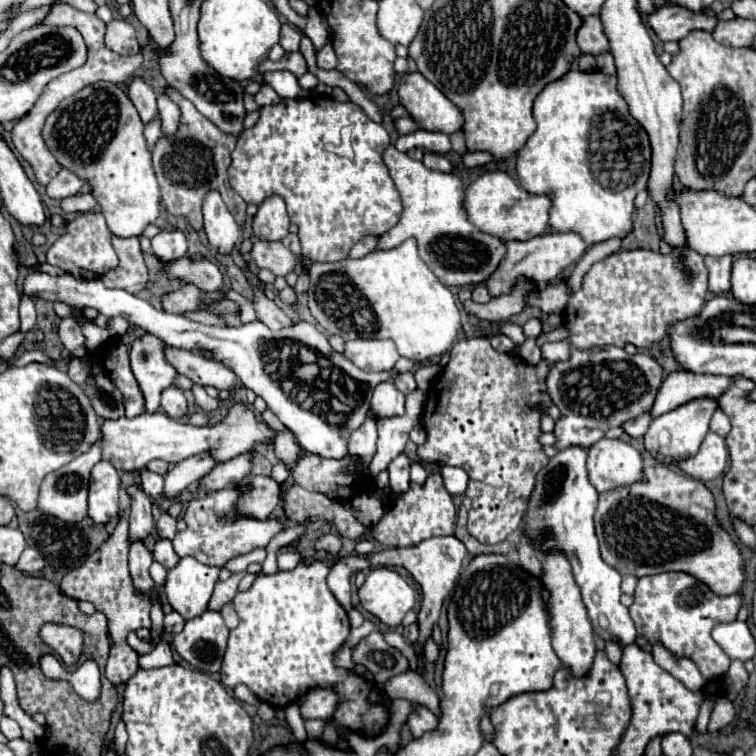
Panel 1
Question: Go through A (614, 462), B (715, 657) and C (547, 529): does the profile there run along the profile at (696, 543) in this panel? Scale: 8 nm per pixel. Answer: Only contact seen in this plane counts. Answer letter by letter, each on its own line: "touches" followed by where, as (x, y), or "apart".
A: touches (627, 484)
B: touches (694, 578)
C: touches (598, 541)

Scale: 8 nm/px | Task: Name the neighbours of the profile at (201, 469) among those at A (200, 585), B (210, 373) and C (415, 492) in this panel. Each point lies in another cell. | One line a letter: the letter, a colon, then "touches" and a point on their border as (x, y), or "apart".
A: apart
B: apart
C: apart

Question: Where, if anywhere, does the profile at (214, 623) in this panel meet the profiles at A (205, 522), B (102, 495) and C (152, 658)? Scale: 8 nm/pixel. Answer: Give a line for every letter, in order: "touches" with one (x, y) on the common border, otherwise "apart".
A: apart
B: apart
C: touches (171, 648)

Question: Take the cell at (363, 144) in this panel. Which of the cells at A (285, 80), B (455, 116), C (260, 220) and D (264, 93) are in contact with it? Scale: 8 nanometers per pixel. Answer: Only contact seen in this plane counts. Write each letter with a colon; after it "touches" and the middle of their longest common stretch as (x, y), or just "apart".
A: touches (294, 98)
B: apart
C: touches (282, 200)
D: touches (271, 104)

